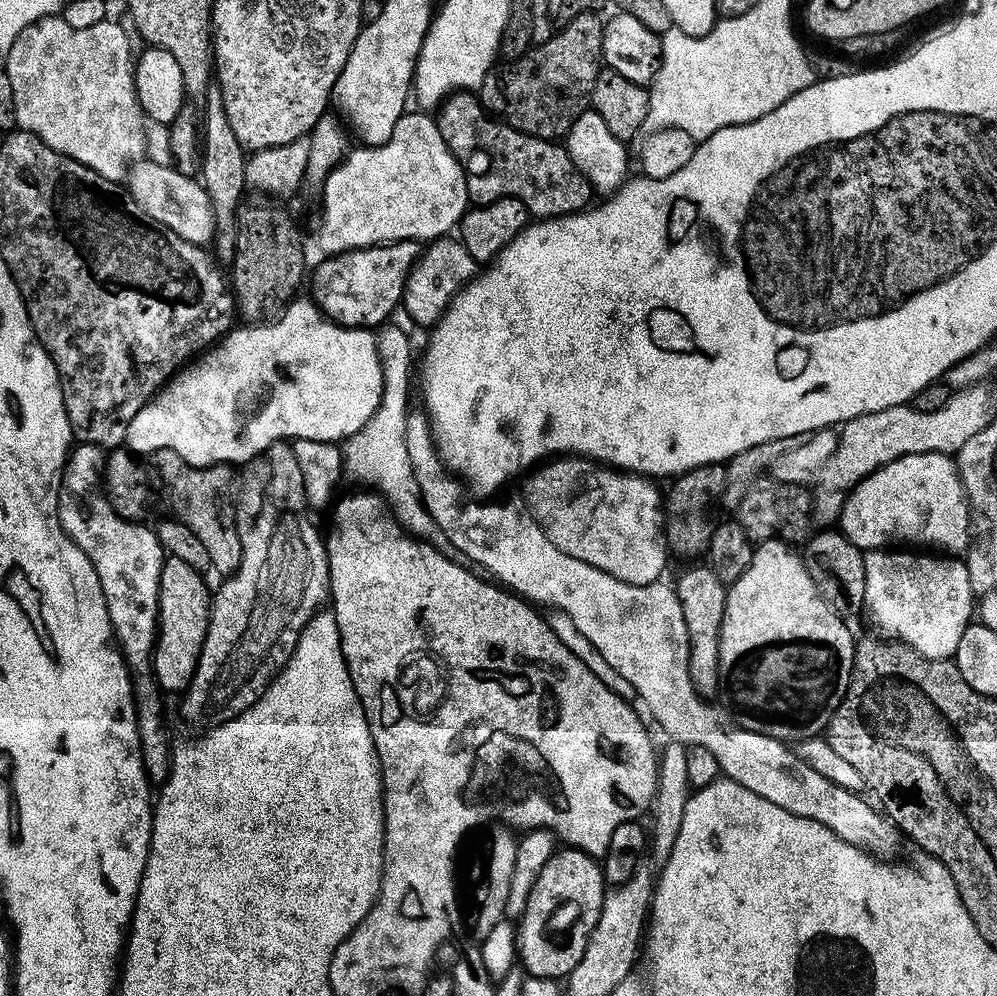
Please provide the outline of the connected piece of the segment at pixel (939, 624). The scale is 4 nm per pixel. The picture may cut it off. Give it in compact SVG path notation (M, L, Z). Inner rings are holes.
M872 550L865 555L864 565L866 566L866 594L864 595L863 611L868 612L868 616L877 624L879 635L889 640L898 640L902 644L908 644L922 656L927 656L929 660L946 660L955 657L958 650L958 642L962 639L962 634L974 616L974 593L970 586L970 576L966 574L966 566L963 559L953 558L948 554L928 554L923 556L920 550Z

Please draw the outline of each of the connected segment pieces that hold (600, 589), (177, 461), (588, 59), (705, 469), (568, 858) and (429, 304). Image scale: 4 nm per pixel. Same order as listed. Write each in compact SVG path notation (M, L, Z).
M409 411L406 418L406 454L410 454L410 466L420 487L420 495L424 498L424 505L432 513L435 527L444 531L445 538L462 555L469 556L473 565L481 564L489 572L487 575L505 589L511 590L533 605L549 604L549 609L566 613L582 634L582 638L586 638L586 642L590 642L598 654L630 682L638 700L648 707L649 714L660 723L660 728L668 735L669 741L694 748L705 748L714 756L714 762L718 762L721 773L727 779L746 786L746 790L758 794L758 798L766 798L766 802L774 802L774 806L782 806L782 810L790 814L817 820L835 836L842 838L847 844L853 844L855 848L862 848L869 854L884 854L880 852L895 850L896 836L898 837L896 825L887 815L881 814L875 807L872 809L859 796L859 791L843 788L830 778L818 774L818 770L811 768L784 741L734 726L731 715L723 707L715 708L712 702L697 695L688 670L688 635L686 622L682 618L682 606L669 585L667 588L664 582L622 582L558 550L558 546L550 542L544 527L527 507L519 508L516 504L488 504L492 502L481 502L479 499L467 500L464 497L465 485L455 475L446 471L444 461L436 451L432 426L423 411Z
M158 450L151 453L150 460L152 460L151 467L154 472L156 467L156 472L164 479L165 486L172 488L173 494L180 499L181 514L179 515L209 554L211 571L216 571L220 578L231 576L242 558L240 535L236 529L236 510L242 480L237 469L227 464L199 468L186 462L182 454L174 454L174 450Z
M596 12L578 14L568 24L553 31L547 38L541 39L521 56L509 59L501 68L500 65L493 66L485 74L484 81L478 89L478 99L484 105L485 112L520 132L543 140L559 141L567 136L570 126L574 126L574 122L589 107L594 82L602 67L601 48L603 28L606 24L598 17Z
M723 463L704 464L675 477L672 493L666 496L666 539L669 549L680 556L707 553L708 543L721 519L722 501L728 489L728 470Z
M567 846L552 853L534 878L525 910L514 928L518 964L529 977L556 980L569 976L588 945L588 934L600 916L605 891L604 872L597 857Z
M451 235L441 236L431 241L413 264L406 278L402 312L416 324L431 326L447 310L452 299L477 275L478 265L474 258L470 258L470 250L466 250L464 241Z

